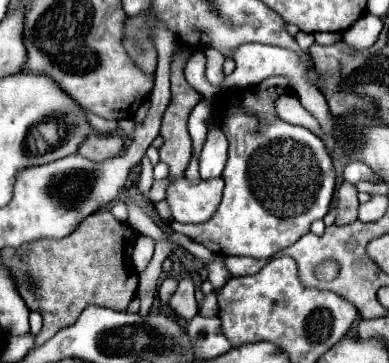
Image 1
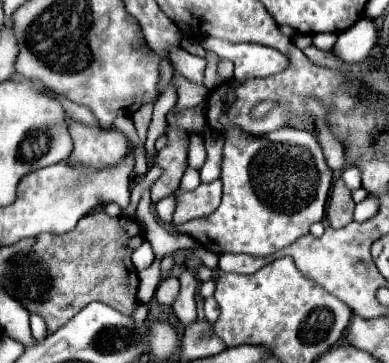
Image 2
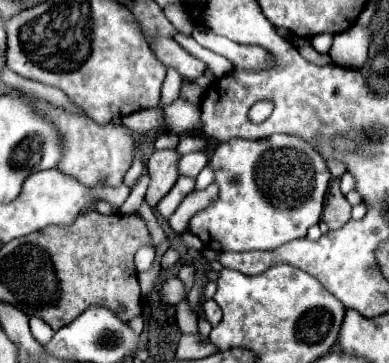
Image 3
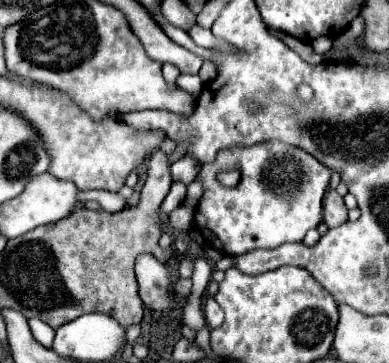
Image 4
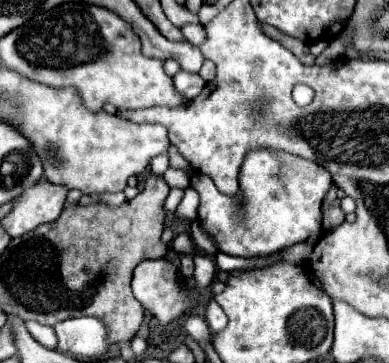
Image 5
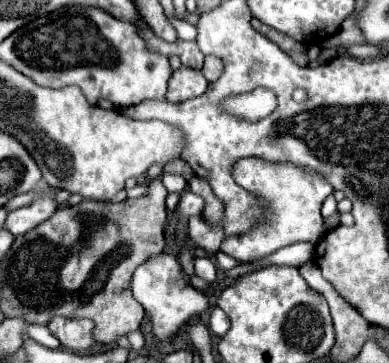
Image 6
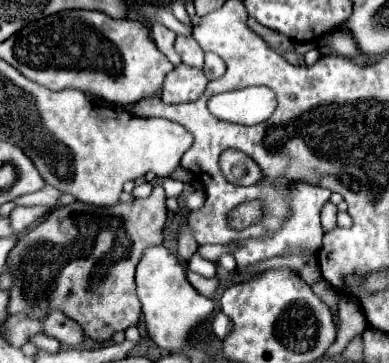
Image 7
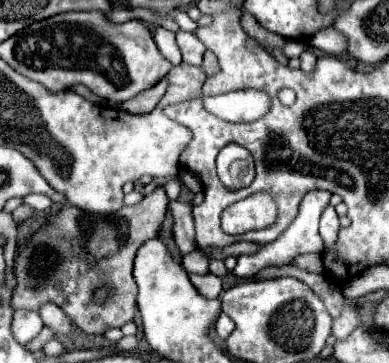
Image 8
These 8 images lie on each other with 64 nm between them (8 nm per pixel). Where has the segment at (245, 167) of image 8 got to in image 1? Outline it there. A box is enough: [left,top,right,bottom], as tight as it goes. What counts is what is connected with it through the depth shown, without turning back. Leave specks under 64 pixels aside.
[170,104,336,258]

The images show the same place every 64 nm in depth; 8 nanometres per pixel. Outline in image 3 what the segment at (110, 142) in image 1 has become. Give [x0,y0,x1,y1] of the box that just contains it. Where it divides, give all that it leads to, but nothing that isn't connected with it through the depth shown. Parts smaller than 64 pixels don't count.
[32,98,138,186]

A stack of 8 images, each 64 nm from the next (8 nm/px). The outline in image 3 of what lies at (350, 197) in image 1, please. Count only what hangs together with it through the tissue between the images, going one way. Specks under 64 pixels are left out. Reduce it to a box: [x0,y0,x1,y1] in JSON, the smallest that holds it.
[322,180,352,230]

